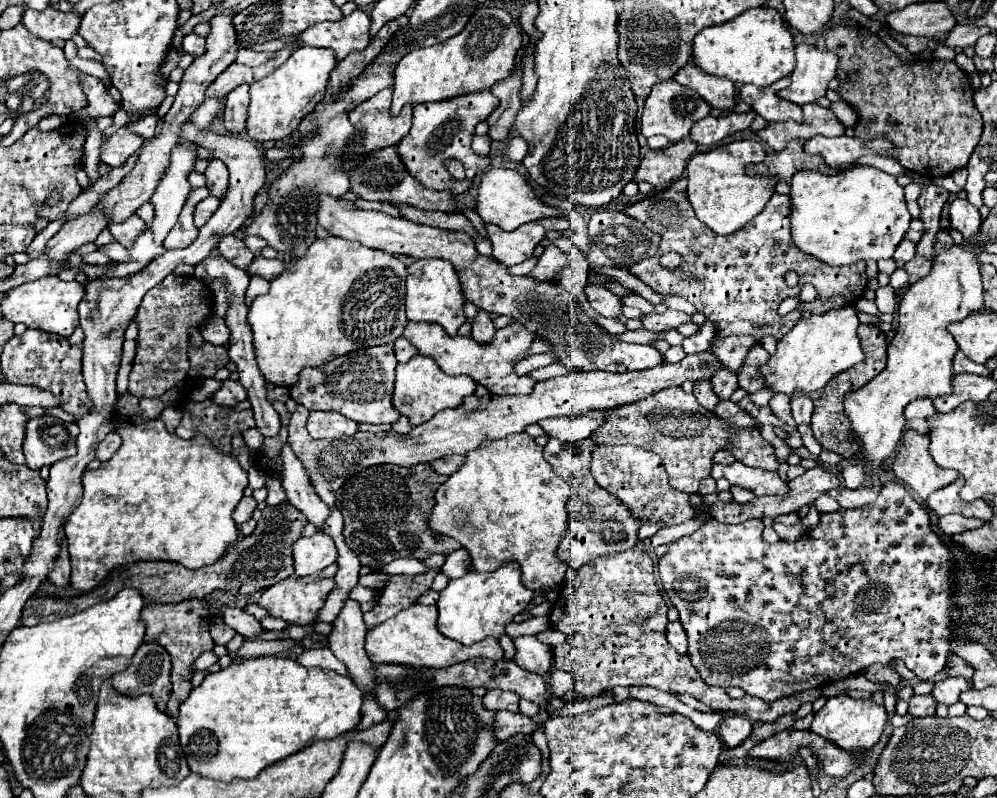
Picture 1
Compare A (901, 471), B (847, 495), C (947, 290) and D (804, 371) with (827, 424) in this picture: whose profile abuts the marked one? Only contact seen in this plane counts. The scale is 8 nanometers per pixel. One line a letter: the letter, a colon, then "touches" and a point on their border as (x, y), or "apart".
A: apart
B: apart
C: touches (856, 389)
D: touches (838, 374)

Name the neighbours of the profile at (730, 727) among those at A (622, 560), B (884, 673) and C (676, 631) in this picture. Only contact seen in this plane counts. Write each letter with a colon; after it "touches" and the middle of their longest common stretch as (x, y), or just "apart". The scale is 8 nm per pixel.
A: touches (743, 715)
B: apart
C: apart

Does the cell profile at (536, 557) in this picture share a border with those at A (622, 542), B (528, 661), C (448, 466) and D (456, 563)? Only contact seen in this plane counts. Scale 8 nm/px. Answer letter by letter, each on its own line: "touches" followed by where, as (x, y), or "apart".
A: touches (564, 505)
B: apart
C: touches (460, 467)
D: touches (469, 556)

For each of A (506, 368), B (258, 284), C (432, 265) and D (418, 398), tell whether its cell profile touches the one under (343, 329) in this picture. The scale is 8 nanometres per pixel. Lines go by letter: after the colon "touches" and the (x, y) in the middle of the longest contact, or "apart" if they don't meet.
A: touches (403, 329)
B: touches (262, 294)
C: touches (404, 295)
D: apart

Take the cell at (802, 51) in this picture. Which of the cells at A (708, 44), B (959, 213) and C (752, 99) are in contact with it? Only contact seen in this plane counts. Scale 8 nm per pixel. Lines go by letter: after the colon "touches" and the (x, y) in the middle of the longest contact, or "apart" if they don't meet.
A: touches (794, 60)
B: apart
C: touches (788, 101)

